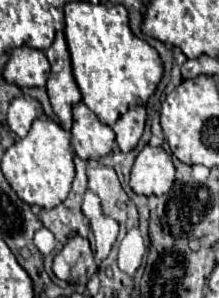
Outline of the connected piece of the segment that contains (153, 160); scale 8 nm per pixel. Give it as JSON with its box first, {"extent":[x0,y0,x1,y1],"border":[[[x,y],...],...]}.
{"extent":[130,145,174,195],"border":[[[146,145],[132,167],[130,187],[138,195],[164,195],[174,183],[172,157],[162,147]]]}

